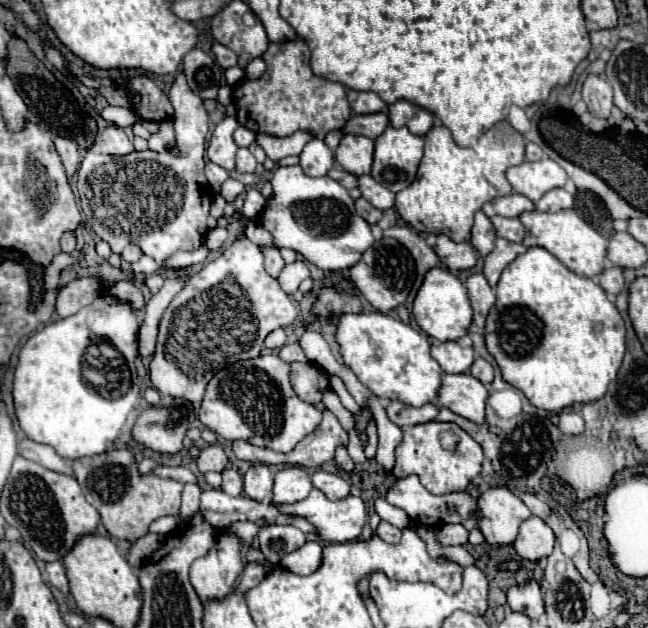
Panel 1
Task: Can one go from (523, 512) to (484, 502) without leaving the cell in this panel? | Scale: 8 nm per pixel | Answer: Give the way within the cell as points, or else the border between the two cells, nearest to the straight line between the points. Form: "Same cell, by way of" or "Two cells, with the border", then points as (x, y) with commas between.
Same cell, by way of (503, 510)

